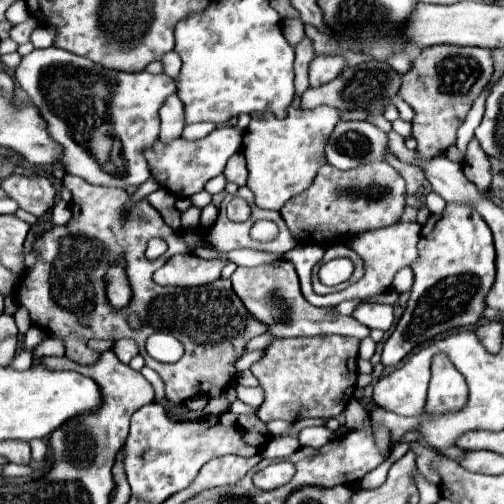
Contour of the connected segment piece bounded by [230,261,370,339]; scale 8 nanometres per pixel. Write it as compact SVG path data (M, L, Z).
M276 261L260 267L238 267L232 273L232 287L236 295L248 305L248 311L270 327L270 335L276 337L316 337L316 335L350 335L364 339L370 329L358 323L354 317L342 317L330 313L330 309L320 309L310 305L300 293L298 275L290 261Z

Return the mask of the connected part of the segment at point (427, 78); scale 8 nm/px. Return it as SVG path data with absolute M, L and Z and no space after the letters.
M434 45L426 47L420 57L414 59L412 69L402 77L400 97L416 111L410 135L418 143L416 153L420 161L434 159L456 143L456 129L464 123L474 99L490 83L492 73L492 51L480 47Z

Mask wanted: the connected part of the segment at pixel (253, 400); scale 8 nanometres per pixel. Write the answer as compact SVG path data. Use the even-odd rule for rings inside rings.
M236 385L236 393L238 393L238 399L242 399L244 403L248 403L252 407L260 407L262 405L264 391L260 387L242 387L242 385Z

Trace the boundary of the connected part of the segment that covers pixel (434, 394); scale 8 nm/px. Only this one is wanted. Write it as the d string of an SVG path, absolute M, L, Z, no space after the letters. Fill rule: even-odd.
M446 355L436 357L444 357L444 371L432 373L426 413L440 417L446 413L456 413L464 407L464 403L468 401L468 387L464 377L452 367Z

